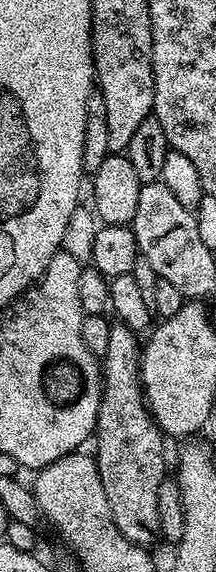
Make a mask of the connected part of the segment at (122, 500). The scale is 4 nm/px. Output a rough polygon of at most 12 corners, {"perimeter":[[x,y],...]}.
{"perimeter":[[113,323],[94,459],[114,526],[160,536],[166,437],[140,384],[142,344]]}

